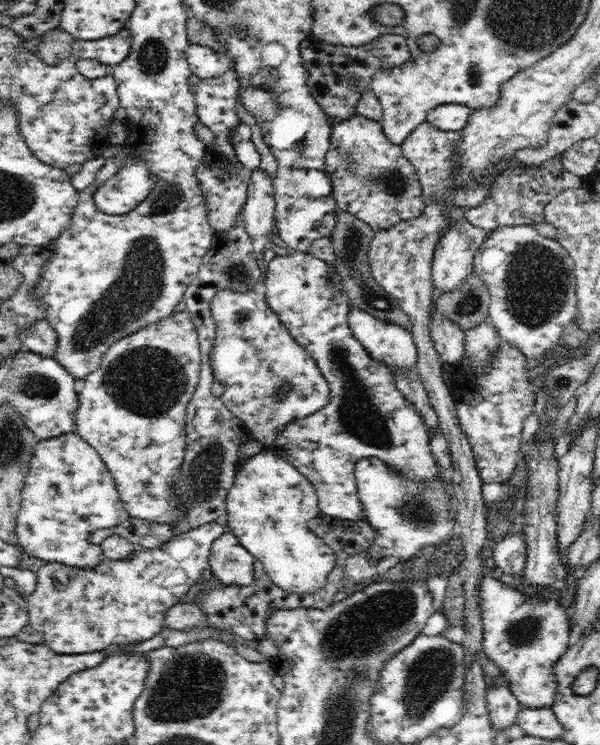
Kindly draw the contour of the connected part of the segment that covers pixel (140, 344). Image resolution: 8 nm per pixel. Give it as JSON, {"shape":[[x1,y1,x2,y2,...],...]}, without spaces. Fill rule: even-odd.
{"shape":[[185,310,116,340,100,366,84,378,74,431,98,451,110,469,130,517,174,522,184,516,172,482,182,466,187,408,200,370,196,325]]}

